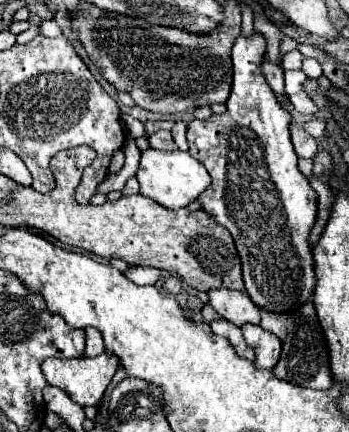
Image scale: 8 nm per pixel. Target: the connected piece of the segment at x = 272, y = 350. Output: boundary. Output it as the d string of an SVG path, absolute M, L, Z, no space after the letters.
M244 325L242 327L246 343L254 349L254 365L256 369L274 369L274 365L280 359L280 339L268 331L264 331L260 325Z

